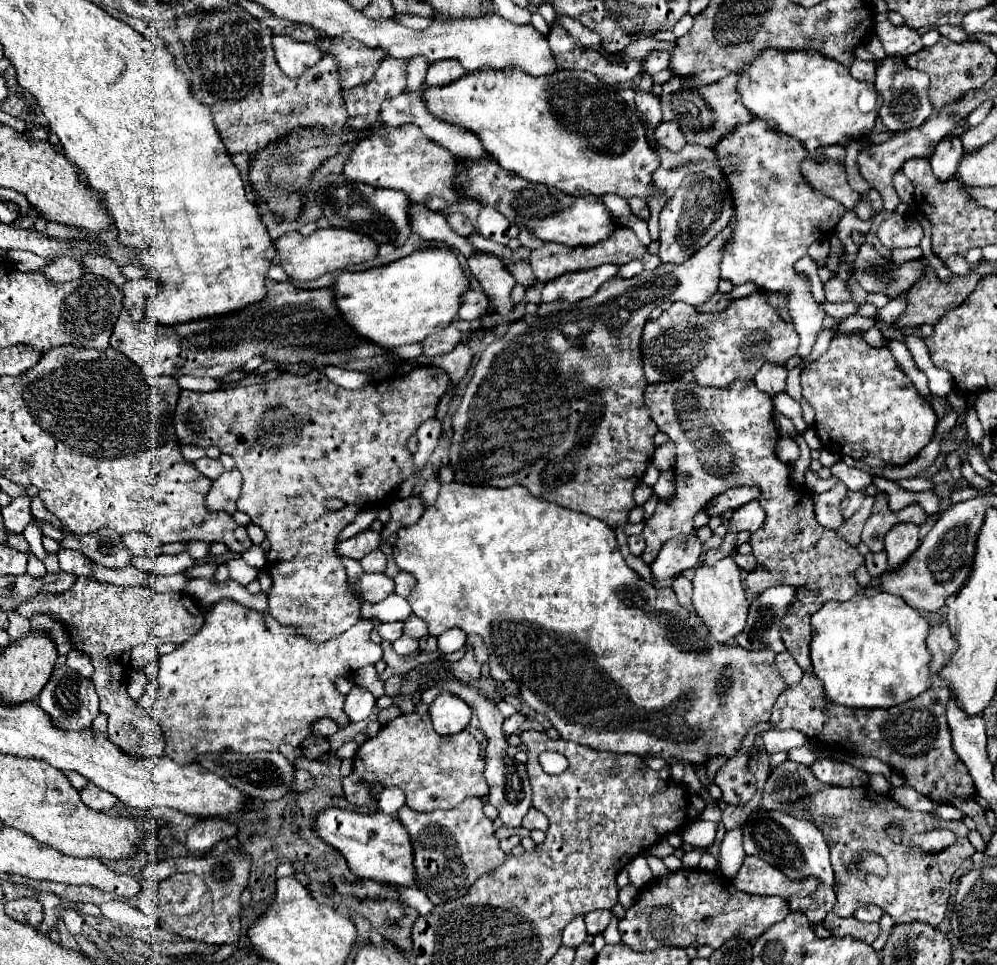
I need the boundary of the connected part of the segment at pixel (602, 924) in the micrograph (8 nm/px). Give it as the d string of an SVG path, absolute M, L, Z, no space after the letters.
M593 911L593 913L587 913L585 915L585 923L587 923L587 931L591 935L599 935L605 931L605 927L609 925L611 921L611 911Z

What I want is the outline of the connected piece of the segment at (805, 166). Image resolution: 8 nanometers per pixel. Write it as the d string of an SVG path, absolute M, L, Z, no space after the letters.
M805 159L799 169L801 169L801 175L805 175L811 189L821 191L827 197L833 197L833 199L841 201L851 211L855 209L859 193L849 187L843 161L815 163L811 159Z

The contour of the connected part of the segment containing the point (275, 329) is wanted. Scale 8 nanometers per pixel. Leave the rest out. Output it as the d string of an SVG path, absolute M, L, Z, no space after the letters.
M267 279L267 297L263 303L251 305L239 313L231 313L229 317L215 317L215 319L203 319L203 321L193 321L193 323L183 323L183 325L173 325L173 327L161 327L153 325L151 321L143 319L139 323L131 321L129 311L123 309L115 327L113 335L109 339L109 345L117 351L121 351L125 357L129 357L141 371L149 377L157 375L171 375L175 379L183 375L193 375L193 377L213 377L221 379L225 373L239 369L249 361L251 357L263 353L267 359L275 359L281 365L287 363L299 363L307 361L313 363L317 371L323 371L325 365L337 365L343 369L353 369L353 371L371 371L371 369L381 369L387 361L387 355L383 353L381 347L365 341L359 337L337 313L337 307L333 303L333 289L317 289L317 291L303 291L293 287L291 283L277 283Z

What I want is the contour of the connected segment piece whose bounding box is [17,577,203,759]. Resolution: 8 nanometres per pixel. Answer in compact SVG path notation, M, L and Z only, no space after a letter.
M77 577L71 589L61 595L41 593L33 601L17 607L17 613L31 619L37 613L51 613L65 623L69 631L71 647L85 653L93 667L93 685L99 695L99 711L107 715L109 741L131 757L159 759L165 757L165 737L161 727L147 717L127 693L127 677L131 671L131 649L139 643L157 637L159 643L185 643L193 637L201 623L203 611L187 593L157 593L143 587L119 587L111 583L99 583L91 577Z

